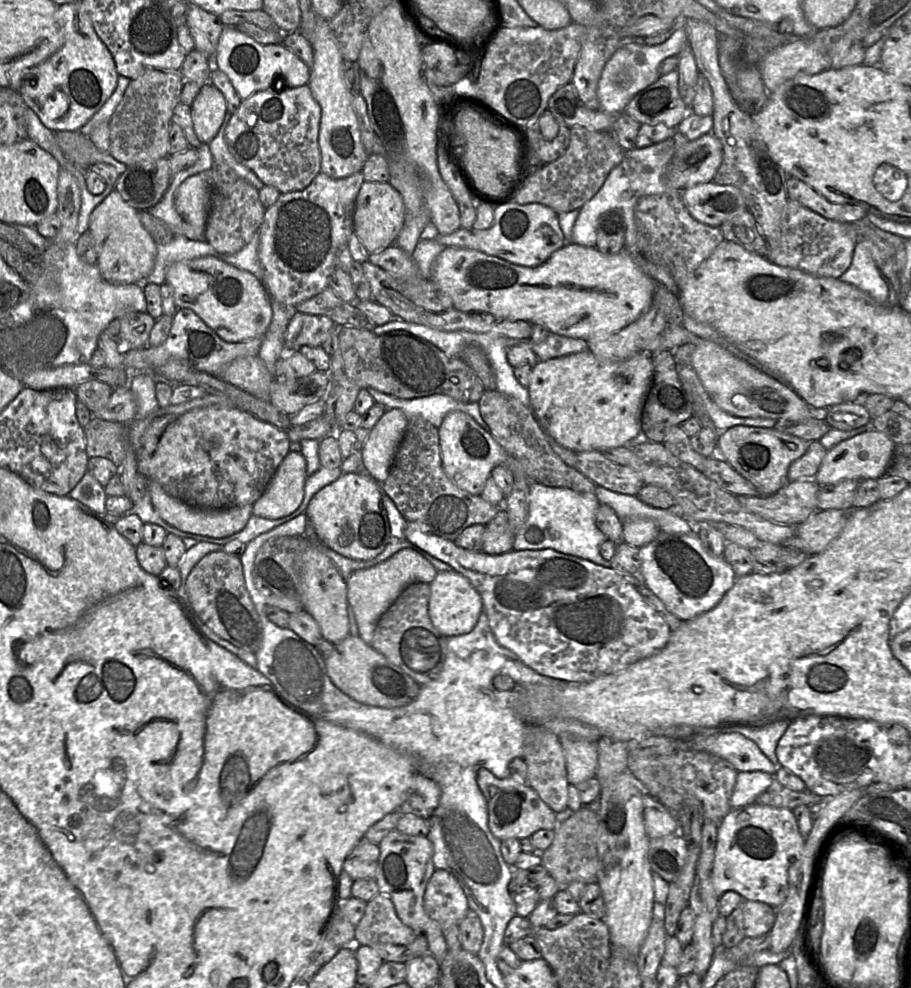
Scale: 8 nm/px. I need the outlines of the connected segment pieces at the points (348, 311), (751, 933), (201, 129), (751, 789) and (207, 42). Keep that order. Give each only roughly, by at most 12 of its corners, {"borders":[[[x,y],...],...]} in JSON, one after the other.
{"borders":[[[331,287],[294,308],[337,326],[373,331],[375,324]],[[744,899],[746,937],[769,933],[776,909],[763,902]],[[211,83],[191,105],[194,131],[210,143],[222,126],[226,101]],[[738,772],[730,798],[731,808],[755,803],[774,775]],[[188,2],[186,25],[195,50],[215,55],[219,17]]]}

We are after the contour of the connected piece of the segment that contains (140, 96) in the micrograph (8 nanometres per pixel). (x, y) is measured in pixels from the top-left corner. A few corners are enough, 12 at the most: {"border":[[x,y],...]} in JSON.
{"border":[[149,69],[109,121],[109,154],[130,166],[170,156],[184,81]]}

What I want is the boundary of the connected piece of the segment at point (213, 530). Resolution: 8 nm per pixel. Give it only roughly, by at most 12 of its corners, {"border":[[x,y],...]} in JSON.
{"border":[[149,480],[154,509],[183,532],[225,538],[244,529],[253,505],[191,506]]}

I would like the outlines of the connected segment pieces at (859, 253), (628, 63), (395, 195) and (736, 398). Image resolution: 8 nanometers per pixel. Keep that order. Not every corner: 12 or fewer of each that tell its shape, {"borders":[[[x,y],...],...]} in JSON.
{"borders":[[[867,240],[857,241],[839,279],[889,302],[887,282]],[[683,24],[662,44],[628,41],[607,61],[599,109],[619,115],[688,45]],[[363,182],[353,228],[369,253],[395,244],[405,220],[389,182]],[[697,336],[691,363],[733,416],[793,422],[812,408],[785,382]]]}

